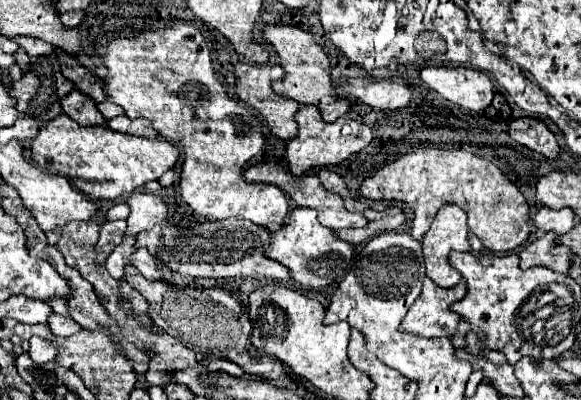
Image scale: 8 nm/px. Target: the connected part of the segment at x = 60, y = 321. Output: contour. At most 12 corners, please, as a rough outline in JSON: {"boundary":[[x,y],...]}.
{"boundary":[[49,316],[49,326],[59,336],[71,336],[81,330],[71,318]]}

